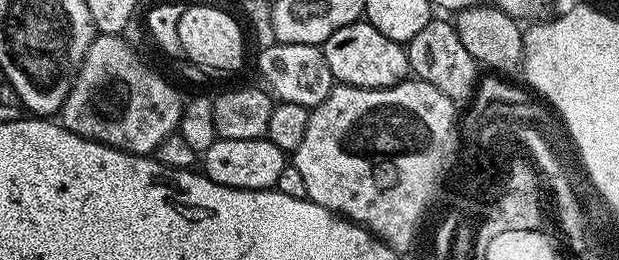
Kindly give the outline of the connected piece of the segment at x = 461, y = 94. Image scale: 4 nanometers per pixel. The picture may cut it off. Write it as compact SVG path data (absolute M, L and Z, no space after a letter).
M433 19L426 23L426 27L422 27L422 31L418 31L418 35L414 35L414 39L407 42L408 51L408 68L419 80L430 83L430 87L438 87L438 91L442 91L442 95L446 95L453 103L466 103L473 100L474 94L478 88L478 63L474 59L474 55L470 55L470 51L466 51L465 44L458 35L455 24L451 20L439 21Z

